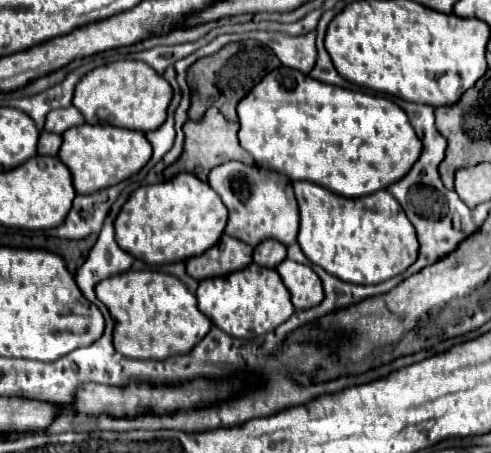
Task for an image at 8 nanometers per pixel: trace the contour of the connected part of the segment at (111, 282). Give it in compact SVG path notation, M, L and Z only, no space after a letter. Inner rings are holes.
M127 270L99 282L95 294L115 320L113 346L127 358L163 360L175 354L187 354L211 328L211 320L199 312L197 300L187 286L165 272Z

